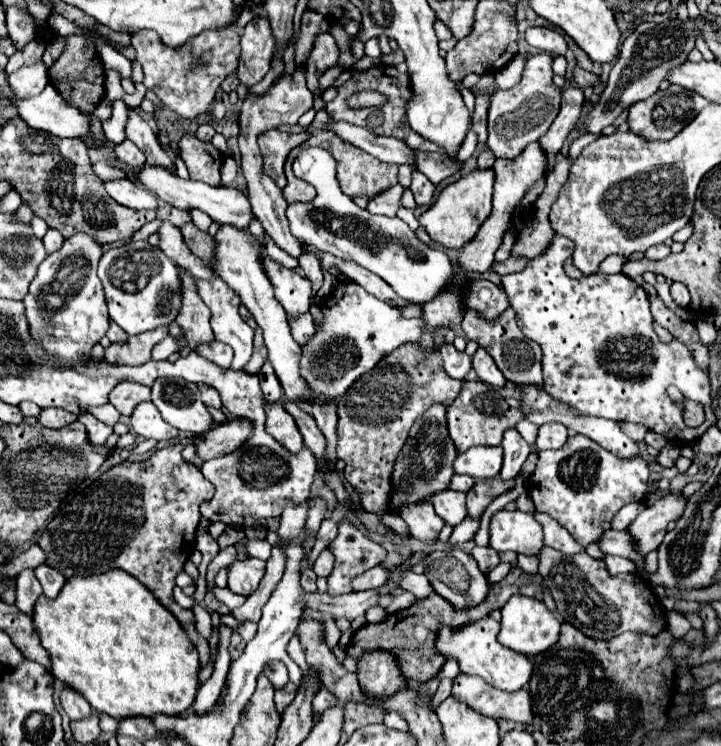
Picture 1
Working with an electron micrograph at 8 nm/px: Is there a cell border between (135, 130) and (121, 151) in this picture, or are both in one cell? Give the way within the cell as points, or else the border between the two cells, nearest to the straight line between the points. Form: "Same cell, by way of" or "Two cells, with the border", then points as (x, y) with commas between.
Two cells, with the border (126, 139), (131, 140), (134, 144), (136, 144), (138, 148), (140, 148), (142, 152), (144, 152), (144, 154), (146, 155), (145, 164)

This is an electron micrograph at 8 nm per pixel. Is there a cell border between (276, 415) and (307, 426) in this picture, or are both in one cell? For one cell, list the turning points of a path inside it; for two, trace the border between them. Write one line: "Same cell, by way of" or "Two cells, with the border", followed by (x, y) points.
Two cells, with the border (282, 403), (282, 406), (294, 419), (300, 434), (302, 434), (304, 447)

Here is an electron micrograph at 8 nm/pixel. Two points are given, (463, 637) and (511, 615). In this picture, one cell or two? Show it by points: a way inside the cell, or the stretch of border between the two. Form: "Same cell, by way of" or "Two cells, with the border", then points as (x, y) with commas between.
Two cells, with the border (499, 622), (501, 628), (497, 635), (498, 642), (511, 651), (532, 658)

